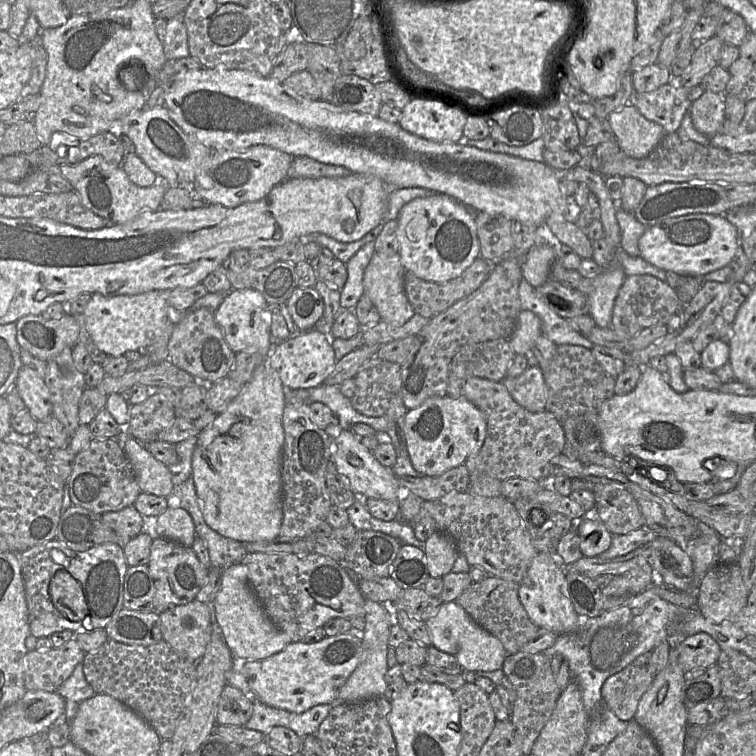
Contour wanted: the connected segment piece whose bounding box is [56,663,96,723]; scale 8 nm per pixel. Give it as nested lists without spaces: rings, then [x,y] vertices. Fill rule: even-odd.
[[[83,663],[76,665],[71,676],[58,688],[56,693],[65,700],[65,717],[70,723],[77,713],[79,704],[96,694],[85,678]]]

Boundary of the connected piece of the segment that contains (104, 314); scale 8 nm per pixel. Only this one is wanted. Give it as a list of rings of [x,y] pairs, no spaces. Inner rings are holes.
[[[151,290],[141,294],[116,296],[93,293],[83,316],[95,345],[108,356],[118,357],[127,351],[143,351],[166,328],[167,292]]]

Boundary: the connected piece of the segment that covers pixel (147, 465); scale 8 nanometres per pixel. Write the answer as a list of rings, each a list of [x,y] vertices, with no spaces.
[[[134,437],[123,444],[123,451],[137,476],[142,492],[161,497],[170,496],[175,486],[169,468],[156,460]]]

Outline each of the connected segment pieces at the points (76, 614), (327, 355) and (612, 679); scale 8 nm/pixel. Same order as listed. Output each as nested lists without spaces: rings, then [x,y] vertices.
[[[58,571],[49,585],[55,608],[72,622],[82,621],[88,614],[88,604],[81,584],[67,571]]]
[[[312,329],[300,335],[291,336],[285,341],[277,342],[272,347],[269,361],[287,390],[321,386],[337,362],[331,337],[319,329]]]
[[[651,651],[640,655],[605,680],[601,688],[604,705],[620,720],[633,720],[642,696],[652,685],[656,675],[651,663]]]

